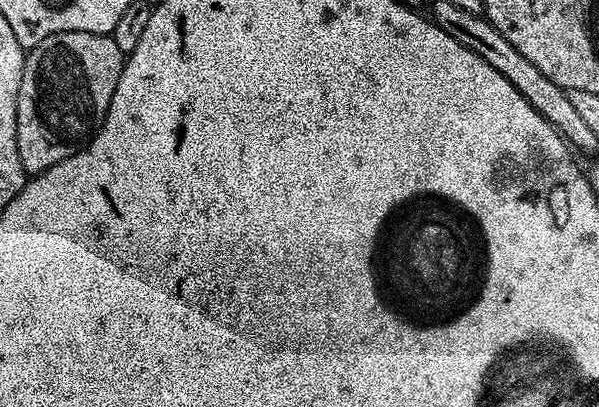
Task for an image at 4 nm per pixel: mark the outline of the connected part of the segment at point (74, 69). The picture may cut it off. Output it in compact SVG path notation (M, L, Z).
M58 32L54 36L46 36L46 40L42 40L27 51L22 68L22 88L18 88L18 108L16 109L16 143L25 175L41 174L46 168L66 160L81 149L100 129L100 124L104 121L106 112L110 108L110 100L114 100L114 88L118 88L118 76L122 76L125 57L126 55L118 48L118 44L114 44L111 34L95 34L94 32Z

